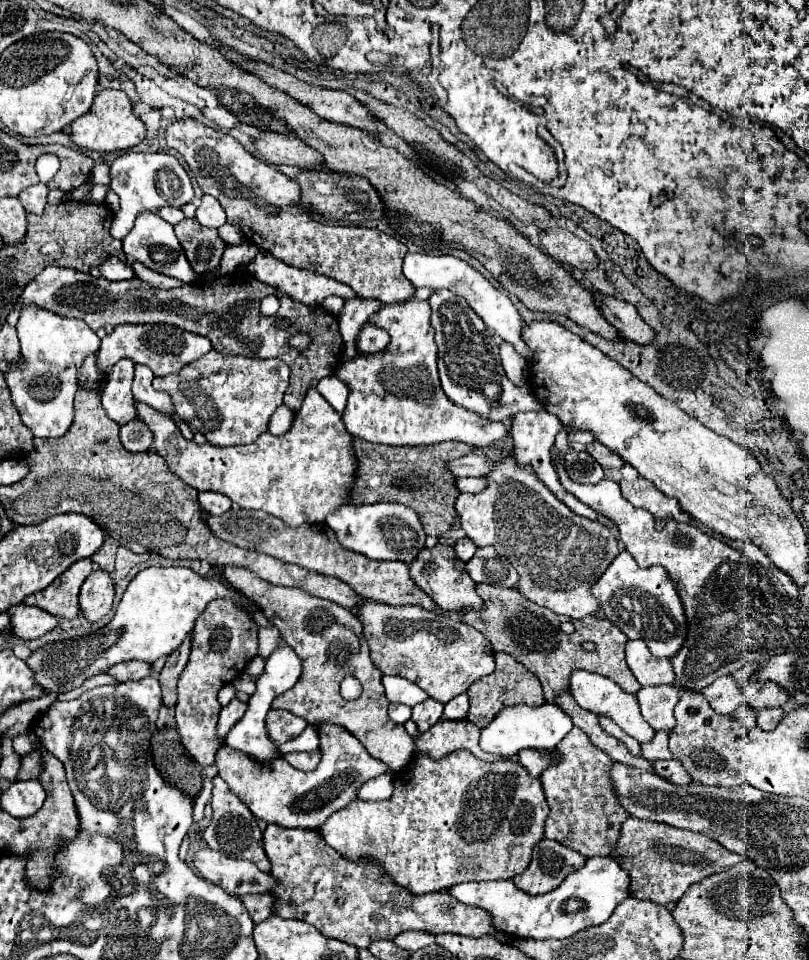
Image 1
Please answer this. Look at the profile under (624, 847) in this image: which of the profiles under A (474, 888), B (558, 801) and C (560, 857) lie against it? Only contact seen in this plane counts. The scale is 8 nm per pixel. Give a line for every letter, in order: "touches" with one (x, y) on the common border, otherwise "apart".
A: touches (625, 871)
B: touches (619, 834)
C: apart

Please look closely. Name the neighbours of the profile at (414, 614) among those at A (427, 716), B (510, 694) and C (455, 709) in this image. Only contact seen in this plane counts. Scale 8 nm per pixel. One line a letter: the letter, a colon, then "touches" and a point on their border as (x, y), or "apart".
A: touches (436, 699)
B: touches (484, 676)
C: touches (455, 696)

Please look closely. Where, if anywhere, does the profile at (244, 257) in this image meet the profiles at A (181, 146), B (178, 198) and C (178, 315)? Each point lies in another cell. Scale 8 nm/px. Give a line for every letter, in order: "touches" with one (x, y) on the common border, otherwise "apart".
A: touches (254, 244)
B: apart
C: touches (229, 273)

